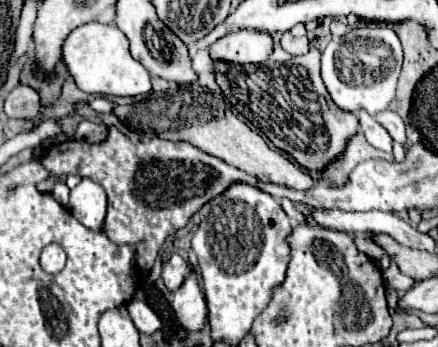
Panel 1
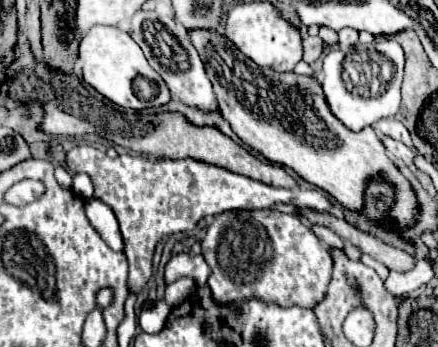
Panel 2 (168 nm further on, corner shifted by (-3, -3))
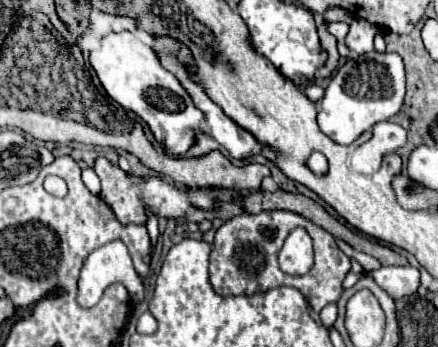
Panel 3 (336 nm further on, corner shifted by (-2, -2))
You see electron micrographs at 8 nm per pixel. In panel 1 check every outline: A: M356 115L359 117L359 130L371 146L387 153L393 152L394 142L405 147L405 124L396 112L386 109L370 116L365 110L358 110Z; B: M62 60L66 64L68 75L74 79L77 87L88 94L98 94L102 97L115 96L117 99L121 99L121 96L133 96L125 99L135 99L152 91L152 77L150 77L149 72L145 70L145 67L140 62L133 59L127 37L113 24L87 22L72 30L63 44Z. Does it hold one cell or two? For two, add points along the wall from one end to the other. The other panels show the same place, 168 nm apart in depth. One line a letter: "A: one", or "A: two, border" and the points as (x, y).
A: two, border (374, 116), (374, 119), (394, 141)
B: one

